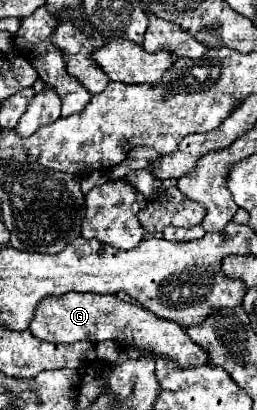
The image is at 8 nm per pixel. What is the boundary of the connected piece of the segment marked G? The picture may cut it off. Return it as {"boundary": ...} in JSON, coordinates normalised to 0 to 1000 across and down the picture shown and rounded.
{"boundary":[[[265,715],[233,729],[171,729],[140,754],[117,807],[132,822],[202,837],[296,837],[350,832],[389,837],[412,827],[514,841],[529,851],[584,851],[661,876],[685,876],[700,895],[763,895],[809,885],[809,861],[763,841],[724,807],[677,783],[623,778],[560,749],[482,739],[451,720],[358,720],[358,715]]]}

